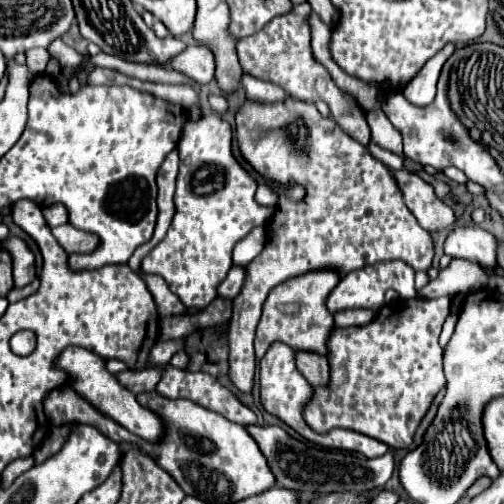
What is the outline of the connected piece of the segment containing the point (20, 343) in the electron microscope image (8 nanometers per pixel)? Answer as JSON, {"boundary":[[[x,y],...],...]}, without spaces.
{"boundary":[[[29,330],[19,331],[14,339],[10,339],[10,347],[11,351],[17,355],[31,353],[36,347],[36,336]]]}

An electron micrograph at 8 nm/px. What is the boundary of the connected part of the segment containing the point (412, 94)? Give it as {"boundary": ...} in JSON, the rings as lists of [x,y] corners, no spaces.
{"boundary":[[[447,43],[447,47],[443,47],[443,51],[439,51],[439,55],[431,57],[423,71],[419,71],[419,75],[415,75],[415,79],[411,79],[411,83],[407,83],[407,87],[403,89],[403,95],[415,103],[415,105],[429,105],[431,99],[435,97],[435,85],[437,85],[437,79],[439,79],[439,73],[441,73],[441,67],[445,63],[445,59],[451,57],[451,53],[455,51],[455,45],[453,43]]]}

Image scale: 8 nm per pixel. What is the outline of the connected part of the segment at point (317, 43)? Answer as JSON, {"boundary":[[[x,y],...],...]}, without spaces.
{"boundary":[[[313,15],[311,19],[311,29],[313,29],[313,55],[329,69],[335,69],[335,71],[343,71],[335,59],[331,59],[331,49],[329,49],[329,43],[331,43],[331,27],[327,27],[323,21],[319,21],[317,15]]]}

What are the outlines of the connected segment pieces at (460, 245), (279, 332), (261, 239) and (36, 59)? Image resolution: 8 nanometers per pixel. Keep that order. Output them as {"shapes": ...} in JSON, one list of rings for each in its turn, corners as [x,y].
{"shapes":[[[[459,227],[451,231],[445,241],[445,253],[453,259],[467,259],[481,265],[489,277],[495,275],[497,239],[481,227]]],[[[319,269],[319,271],[307,271],[303,277],[293,277],[277,287],[273,287],[263,303],[263,315],[257,323],[254,340],[254,351],[257,359],[261,359],[267,351],[267,347],[273,341],[283,341],[295,351],[309,351],[317,355],[329,355],[329,335],[335,327],[333,315],[325,309],[325,299],[329,291],[339,283],[339,273],[331,269]]],[[[257,227],[247,239],[235,245],[233,251],[233,263],[235,265],[249,265],[265,247],[265,229]]],[[[29,49],[29,51],[25,51],[25,55],[27,55],[25,65],[33,75],[45,73],[45,67],[49,63],[49,53],[45,49]]]]}

